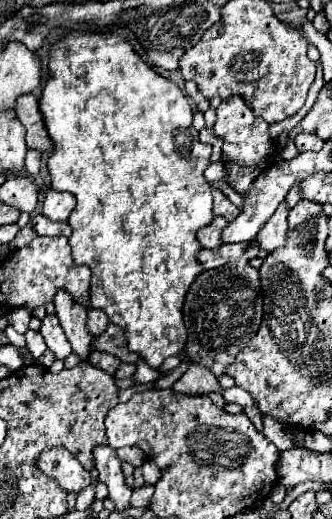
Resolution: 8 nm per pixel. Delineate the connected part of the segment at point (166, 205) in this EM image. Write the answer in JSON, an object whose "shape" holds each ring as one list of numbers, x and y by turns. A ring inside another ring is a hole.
{"shape":[[71,33,67,37,59,39,51,51,49,77,43,87,39,107,45,117,45,125,47,125,49,137,53,139,53,147,55,147,53,155,49,157,49,163,47,163,51,179,53,179,51,187,55,191,73,193,77,199,77,205,69,215,69,225,73,229,73,233,69,237,69,245,71,245,75,265,87,265,91,269,89,303,91,303,91,307,105,311,109,321,123,329,129,351,139,353,139,357,145,359,149,363,149,367,159,369,167,357,181,355,187,345,187,331,183,325,183,297,187,295,191,281,195,281,195,277,199,277,199,273,203,271,203,265,197,261,197,253,201,251,201,245,197,241,197,231,211,225,211,221,213,221,213,211,211,211,213,189,203,177,203,171,209,165,211,145,205,145,199,141,199,131,195,131,191,125,193,111,191,111,191,105,189,105,183,89,177,87,173,81,155,73,147,63,143,63,135,55,131,45,119,35]]}

